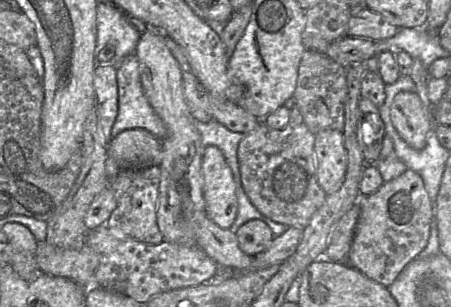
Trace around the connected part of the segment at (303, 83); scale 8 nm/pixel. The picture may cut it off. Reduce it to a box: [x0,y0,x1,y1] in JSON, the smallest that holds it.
[292,50,347,135]

